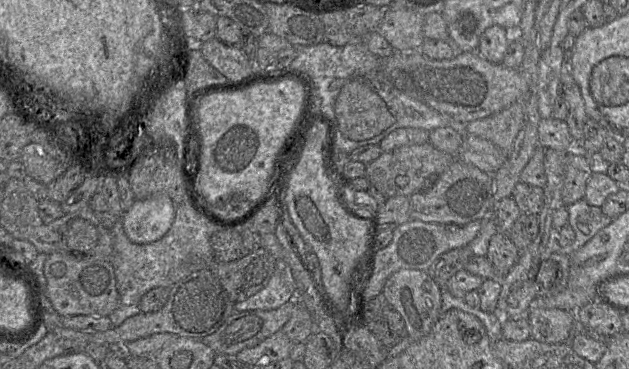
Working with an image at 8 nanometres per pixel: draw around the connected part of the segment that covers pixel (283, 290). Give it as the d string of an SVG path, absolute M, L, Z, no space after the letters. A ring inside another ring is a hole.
M277 259L275 271L262 290L244 301L235 304L235 310L273 310L295 299L297 287L287 262Z

